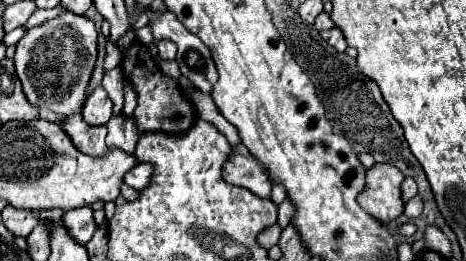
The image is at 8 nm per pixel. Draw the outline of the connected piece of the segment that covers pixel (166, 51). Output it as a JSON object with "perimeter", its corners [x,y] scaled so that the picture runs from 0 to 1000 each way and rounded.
{"perimeter":[[[363,153],[341,161],[341,169],[337,169],[337,184],[341,184],[341,222],[350,222],[350,230],[376,230],[380,176],[376,176],[371,161],[363,161]]]}

